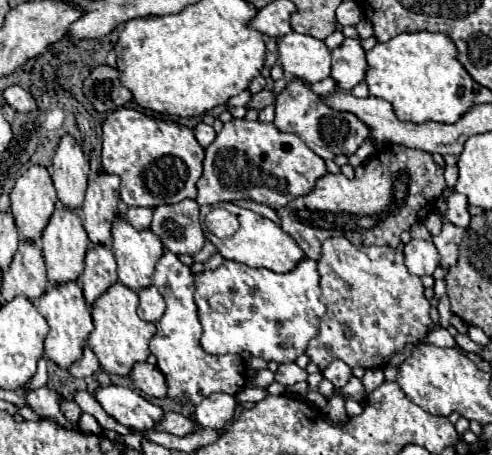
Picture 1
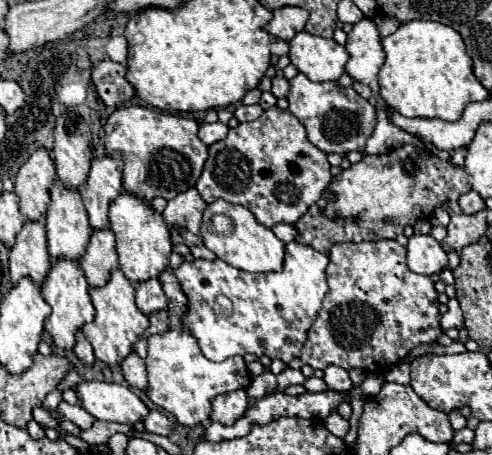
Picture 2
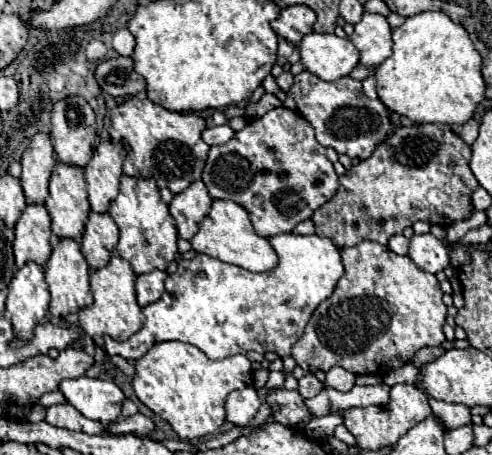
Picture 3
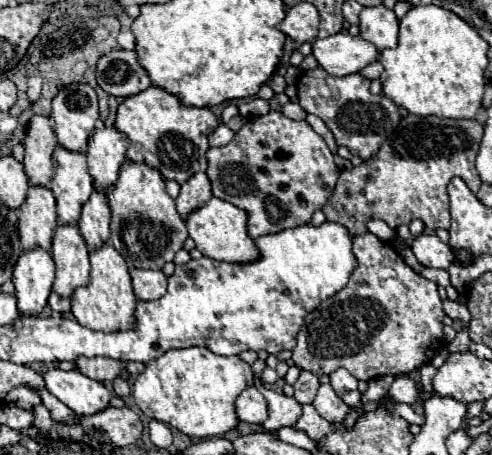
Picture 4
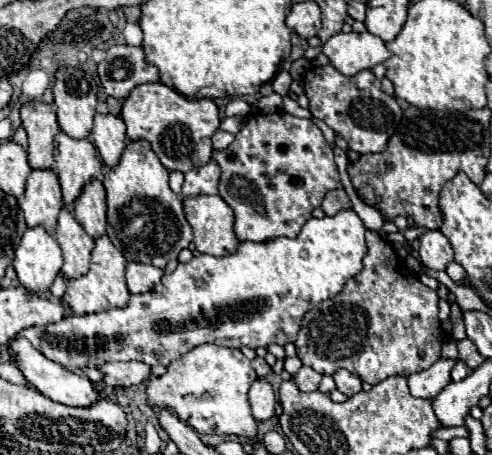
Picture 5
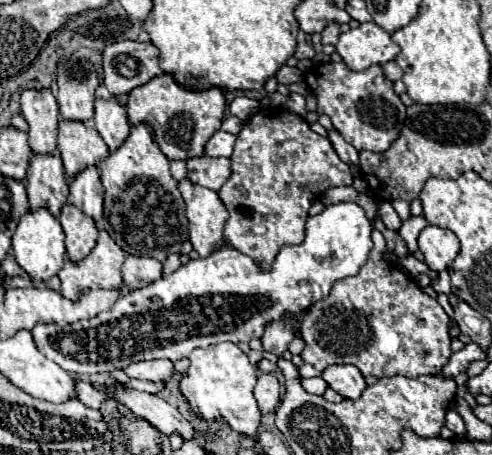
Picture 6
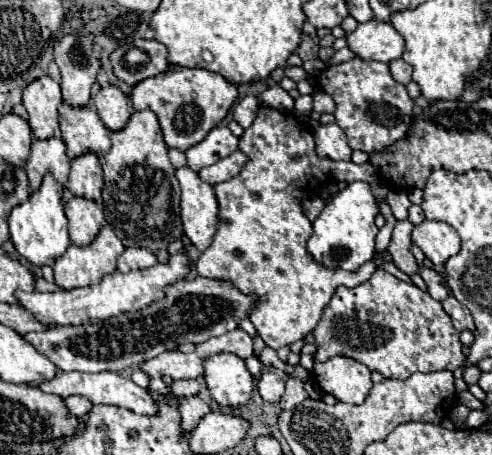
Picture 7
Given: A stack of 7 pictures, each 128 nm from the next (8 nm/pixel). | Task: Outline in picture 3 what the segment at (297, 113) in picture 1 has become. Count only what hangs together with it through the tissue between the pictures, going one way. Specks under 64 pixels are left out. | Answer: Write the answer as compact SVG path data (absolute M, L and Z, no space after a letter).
M304 70L302 74L294 76L290 96L296 100L298 112L314 126L316 140L324 148L334 148L338 154L348 154L350 158L368 158L394 128L390 110L382 104L382 100L370 100L362 92L362 82L350 76L326 82L316 74Z

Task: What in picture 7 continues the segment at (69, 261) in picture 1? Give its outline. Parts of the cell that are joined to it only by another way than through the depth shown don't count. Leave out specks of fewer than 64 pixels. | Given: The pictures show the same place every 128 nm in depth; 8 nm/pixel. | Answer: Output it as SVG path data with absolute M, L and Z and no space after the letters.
M62 102L62 106L60 106L60 130L62 130L62 138L68 146L70 158L76 158L86 150L92 150L96 154L100 154L100 152L104 154L110 148L110 132L92 106L78 106L76 108L76 106Z

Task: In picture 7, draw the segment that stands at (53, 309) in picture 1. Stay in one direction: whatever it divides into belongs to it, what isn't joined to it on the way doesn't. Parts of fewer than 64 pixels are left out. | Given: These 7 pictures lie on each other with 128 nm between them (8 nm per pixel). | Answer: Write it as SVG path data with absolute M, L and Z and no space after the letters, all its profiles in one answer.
M70 196L66 202L66 216L70 226L70 240L78 246L90 244L98 230L106 224L102 206L88 198Z

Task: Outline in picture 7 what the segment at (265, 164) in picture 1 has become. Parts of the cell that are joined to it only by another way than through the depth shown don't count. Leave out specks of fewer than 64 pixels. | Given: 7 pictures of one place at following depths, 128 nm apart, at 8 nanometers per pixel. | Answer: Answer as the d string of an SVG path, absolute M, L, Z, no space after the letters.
M260 106L256 120L252 128L244 130L244 136L240 138L238 148L250 156L250 164L242 168L238 176L234 176L228 182L220 182L214 186L216 198L218 198L218 228L214 242L210 244L208 250L204 250L196 262L196 270L204 278L212 280L226 280L232 286L236 286L242 294L254 296L254 306L248 314L250 322L256 326L258 334L266 342L266 346L278 350L284 344L292 344L298 338L304 338L308 332L316 328L320 322L320 316L326 308L326 304L332 300L336 288L346 286L346 288L356 288L364 284L376 266L384 260L390 260L388 252L382 252L380 256L372 258L370 262L362 264L356 272L348 272L342 268L326 268L322 262L314 260L314 256L308 252L306 242L312 236L312 224L308 218L302 214L302 198L310 196L310 190L314 192L318 186L322 186L326 180L346 180L346 182L374 182L376 178L376 168L366 162L366 164L354 164L354 162L334 162L334 160L324 160L318 158L314 152L314 136L312 130L300 122L294 114L280 112L270 106Z

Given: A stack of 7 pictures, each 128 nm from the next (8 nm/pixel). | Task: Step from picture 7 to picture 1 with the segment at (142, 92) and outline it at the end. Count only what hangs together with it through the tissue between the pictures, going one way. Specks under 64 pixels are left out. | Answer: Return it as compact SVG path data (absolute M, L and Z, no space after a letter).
M118 108L104 120L102 132L102 170L120 176L120 198L124 204L156 208L160 204L176 204L184 198L196 198L196 182L202 176L204 148L194 138L192 128L178 122L152 118L132 108Z

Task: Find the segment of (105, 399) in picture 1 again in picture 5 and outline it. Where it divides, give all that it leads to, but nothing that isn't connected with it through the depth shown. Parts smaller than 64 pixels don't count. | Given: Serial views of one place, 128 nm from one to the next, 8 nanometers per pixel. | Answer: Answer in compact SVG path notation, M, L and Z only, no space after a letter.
M12 338L8 344L8 354L10 360L16 362L18 370L24 374L24 378L28 380L28 384L32 384L40 394L44 394L46 398L66 404L66 406L88 406L92 402L96 402L96 392L94 392L94 384L88 378L82 378L70 370L66 370L64 366L48 360L46 356L42 356L40 352L36 352L36 348L32 348L32 344L26 338Z

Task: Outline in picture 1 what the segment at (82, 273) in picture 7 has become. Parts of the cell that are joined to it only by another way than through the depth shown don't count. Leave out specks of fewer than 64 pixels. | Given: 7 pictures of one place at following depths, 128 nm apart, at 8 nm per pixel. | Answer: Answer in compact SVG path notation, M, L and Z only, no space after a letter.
M122 282L112 284L94 304L92 304L92 318L94 318L94 330L88 336L88 346L94 350L94 354L100 360L100 366L108 374L120 374L128 376L134 362L144 362L150 354L148 340L152 338L152 332L156 326L152 322L146 322L138 318L138 294L132 292Z

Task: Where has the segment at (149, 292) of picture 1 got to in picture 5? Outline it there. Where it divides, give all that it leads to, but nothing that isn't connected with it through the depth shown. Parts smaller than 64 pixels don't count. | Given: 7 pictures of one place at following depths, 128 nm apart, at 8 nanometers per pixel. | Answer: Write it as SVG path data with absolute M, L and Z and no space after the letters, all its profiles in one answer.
M128 262L126 266L126 282L128 290L132 294L142 294L150 292L162 278L164 270L156 268L152 264L142 264L142 262Z

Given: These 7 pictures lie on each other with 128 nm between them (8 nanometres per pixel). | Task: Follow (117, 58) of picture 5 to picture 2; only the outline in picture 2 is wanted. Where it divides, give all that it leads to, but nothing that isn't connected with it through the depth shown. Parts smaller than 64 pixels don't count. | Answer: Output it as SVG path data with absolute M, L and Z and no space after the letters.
M104 60L92 66L92 82L106 106L120 106L136 94L134 86L126 80L126 74L128 68L114 60Z

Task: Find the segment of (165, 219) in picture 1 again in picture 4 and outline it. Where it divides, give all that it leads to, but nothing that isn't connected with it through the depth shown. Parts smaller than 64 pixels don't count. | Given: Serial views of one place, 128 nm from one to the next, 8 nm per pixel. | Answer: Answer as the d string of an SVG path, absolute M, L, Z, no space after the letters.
M196 172L182 184L180 196L176 198L176 210L182 218L186 218L188 212L200 208L200 204L206 204L210 198L212 198L212 186L206 172Z

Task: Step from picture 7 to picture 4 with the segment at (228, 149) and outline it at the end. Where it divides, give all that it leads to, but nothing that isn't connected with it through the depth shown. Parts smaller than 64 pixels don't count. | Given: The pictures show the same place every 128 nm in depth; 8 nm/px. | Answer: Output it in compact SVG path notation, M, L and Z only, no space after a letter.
M220 124L220 126L208 136L210 146L224 146L224 144L228 144L232 138L234 138L234 132L232 132L226 124Z

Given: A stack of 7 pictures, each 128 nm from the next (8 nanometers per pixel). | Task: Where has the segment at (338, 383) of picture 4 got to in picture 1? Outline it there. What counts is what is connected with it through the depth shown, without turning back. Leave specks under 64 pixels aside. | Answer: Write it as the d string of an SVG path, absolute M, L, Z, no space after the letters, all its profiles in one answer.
M334 360L322 374L326 380L330 380L334 384L334 388L342 388L350 380L352 370L342 360Z

